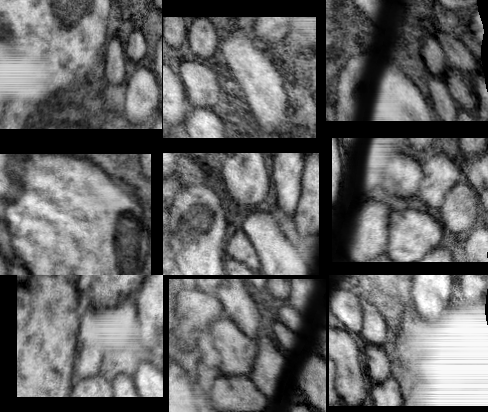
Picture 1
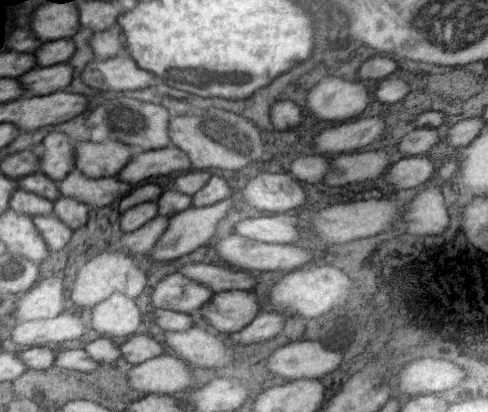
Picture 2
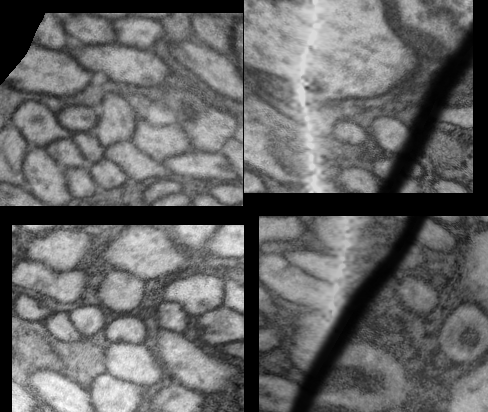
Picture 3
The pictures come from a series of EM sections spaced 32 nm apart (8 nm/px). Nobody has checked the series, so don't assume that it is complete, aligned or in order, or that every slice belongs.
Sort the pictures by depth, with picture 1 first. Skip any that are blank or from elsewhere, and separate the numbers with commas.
1, 3, 2

